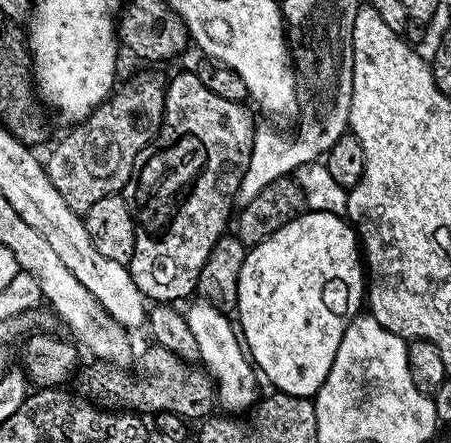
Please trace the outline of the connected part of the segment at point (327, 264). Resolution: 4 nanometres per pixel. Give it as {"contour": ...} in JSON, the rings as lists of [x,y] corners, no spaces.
{"contour":[[[306,210],[293,221],[286,223],[281,229],[277,229],[277,233],[273,233],[265,241],[261,241],[248,250],[245,261],[241,265],[241,277],[239,278],[239,305],[237,308],[239,319],[237,318],[237,327],[241,332],[242,342],[249,352],[252,364],[258,368],[266,382],[268,379],[283,395],[292,395],[298,399],[311,399],[318,393],[321,385],[329,376],[329,371],[333,366],[333,359],[337,355],[339,344],[341,344],[342,334],[345,333],[346,327],[356,315],[360,314],[364,303],[365,263],[361,258],[361,244],[355,234],[354,227],[349,225],[344,216]]]}

